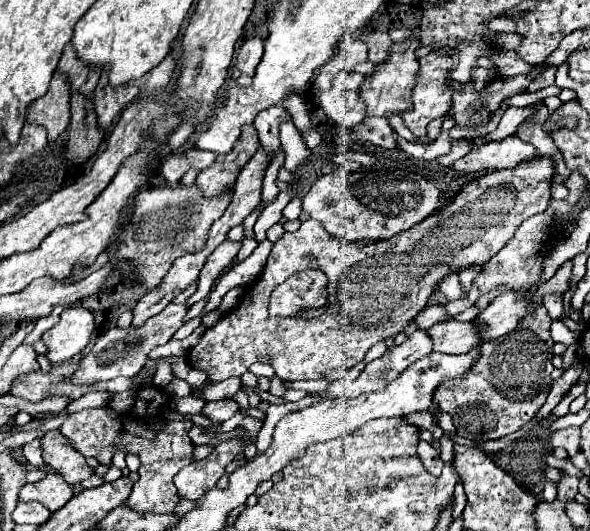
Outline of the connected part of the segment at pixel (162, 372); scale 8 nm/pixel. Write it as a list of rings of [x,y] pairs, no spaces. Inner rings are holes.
[[[159,362],[157,372],[155,372],[155,376],[153,376],[153,384],[155,384],[157,388],[167,388],[167,384],[169,384],[171,380],[173,380],[173,374],[171,374],[169,364],[167,364],[167,362]]]

